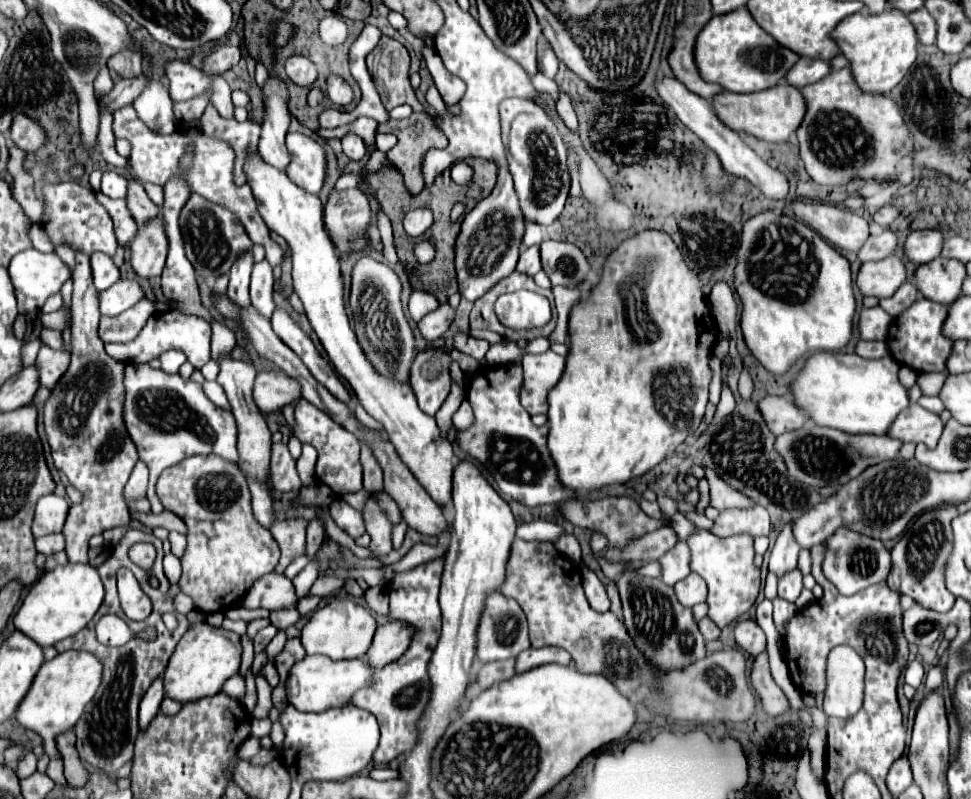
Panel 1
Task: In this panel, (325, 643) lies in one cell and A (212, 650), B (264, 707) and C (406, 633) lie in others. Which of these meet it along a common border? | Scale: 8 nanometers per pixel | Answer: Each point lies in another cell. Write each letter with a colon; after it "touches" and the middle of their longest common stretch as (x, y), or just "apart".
A: apart
B: apart
C: touches (371, 642)

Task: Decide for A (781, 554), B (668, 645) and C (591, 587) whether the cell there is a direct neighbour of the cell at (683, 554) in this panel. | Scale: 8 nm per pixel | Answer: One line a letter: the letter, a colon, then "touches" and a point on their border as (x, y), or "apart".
A: apart
B: touches (665, 582)
C: apart

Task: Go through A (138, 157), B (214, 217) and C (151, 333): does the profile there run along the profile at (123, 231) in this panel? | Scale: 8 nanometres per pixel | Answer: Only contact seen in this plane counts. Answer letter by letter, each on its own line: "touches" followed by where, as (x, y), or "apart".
A: apart
B: apart
C: apart

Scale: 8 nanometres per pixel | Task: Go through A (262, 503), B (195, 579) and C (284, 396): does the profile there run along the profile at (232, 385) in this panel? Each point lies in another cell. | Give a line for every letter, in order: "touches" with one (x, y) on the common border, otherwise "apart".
A: touches (256, 480)
B: touches (242, 471)
C: touches (252, 391)

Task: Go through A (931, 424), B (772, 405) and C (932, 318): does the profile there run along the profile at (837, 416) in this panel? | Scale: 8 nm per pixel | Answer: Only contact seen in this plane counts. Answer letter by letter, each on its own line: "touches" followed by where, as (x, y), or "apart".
A: touches (895, 418)
B: touches (800, 409)
C: touches (894, 359)

